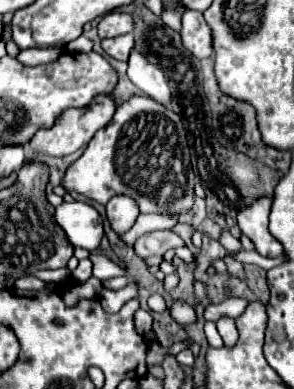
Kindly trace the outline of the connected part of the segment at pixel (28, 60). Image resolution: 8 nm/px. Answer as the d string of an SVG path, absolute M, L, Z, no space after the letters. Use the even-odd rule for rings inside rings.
M28 48L28 50L20 50L16 58L26 66L36 66L36 64L54 62L60 54L62 54L60 48Z

